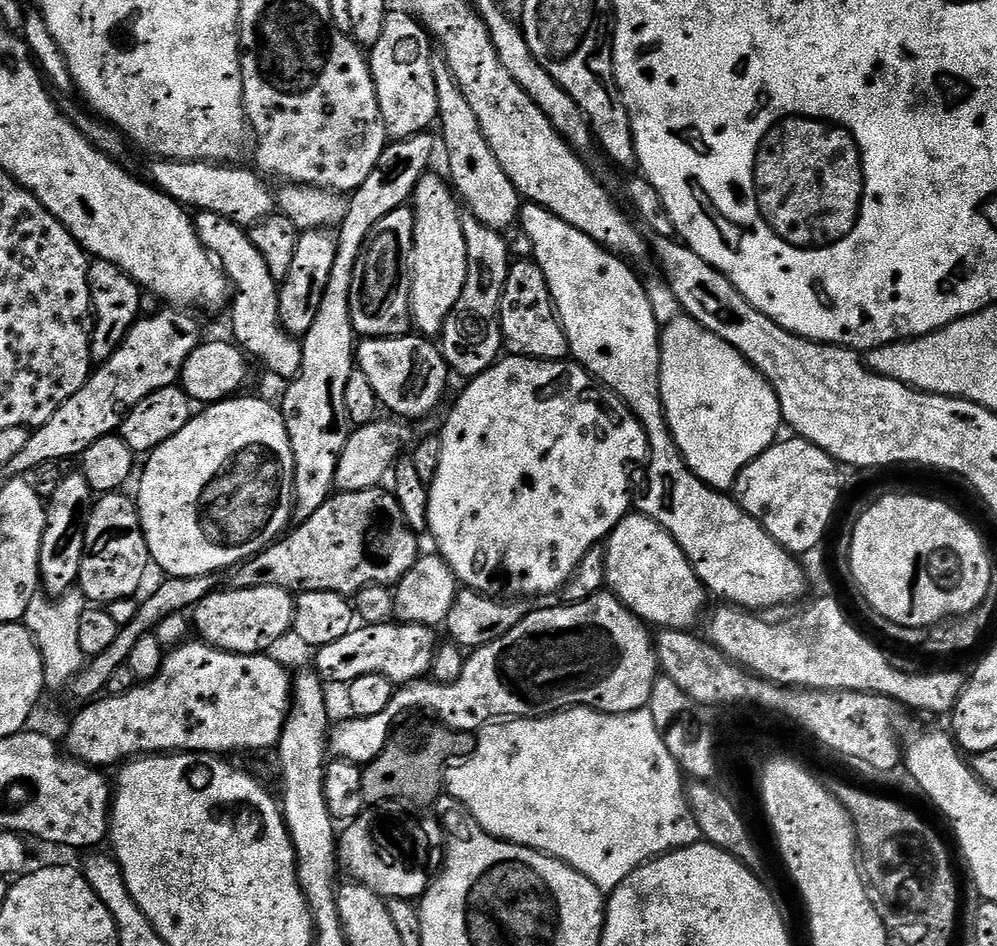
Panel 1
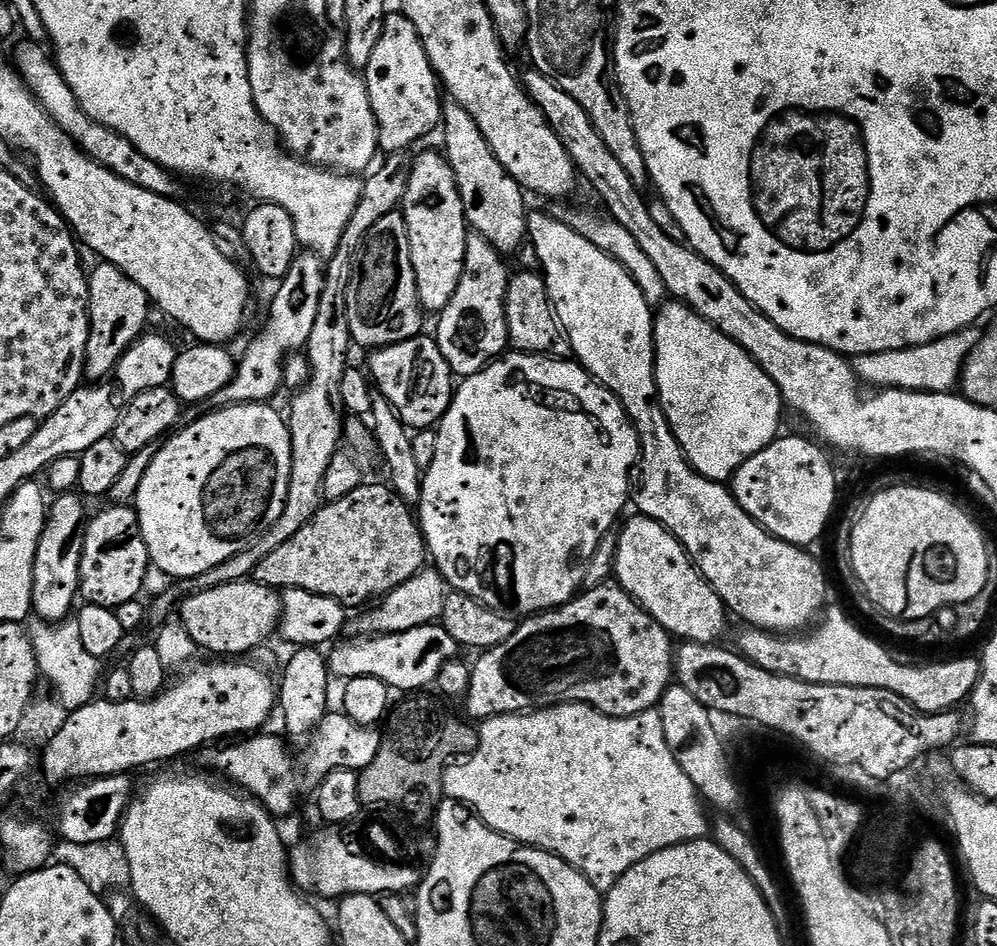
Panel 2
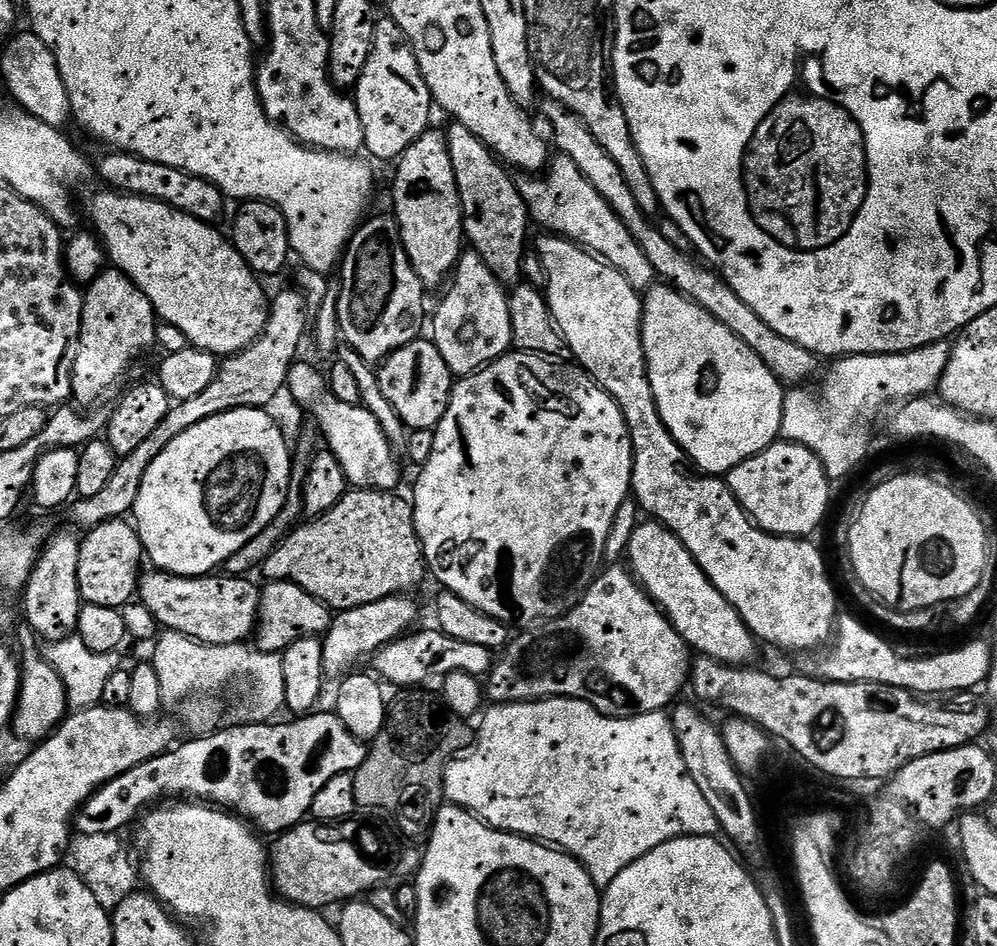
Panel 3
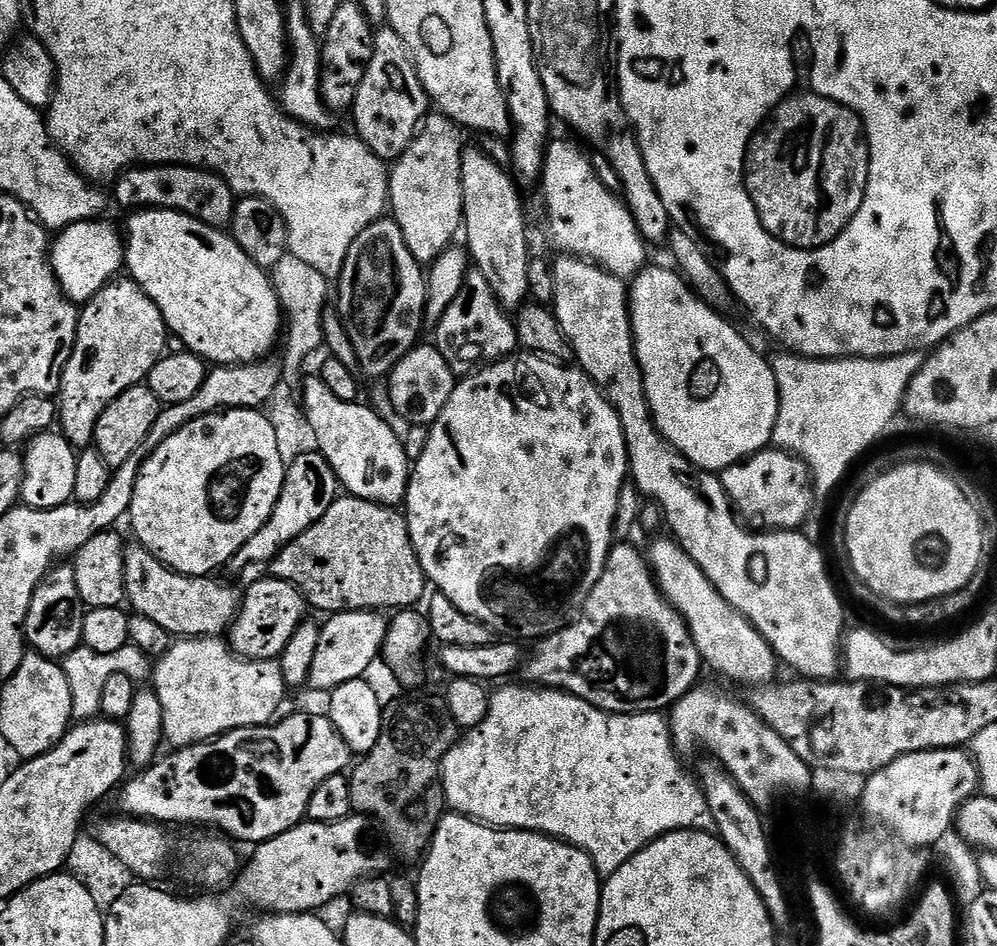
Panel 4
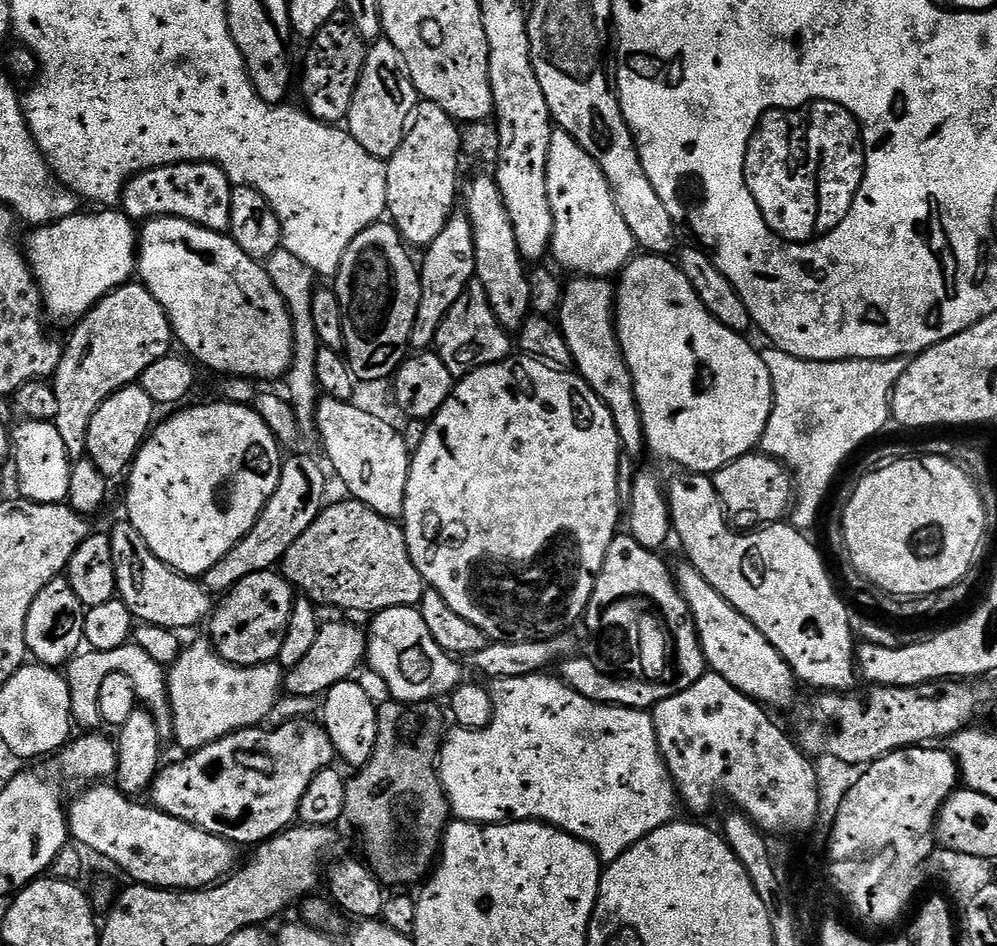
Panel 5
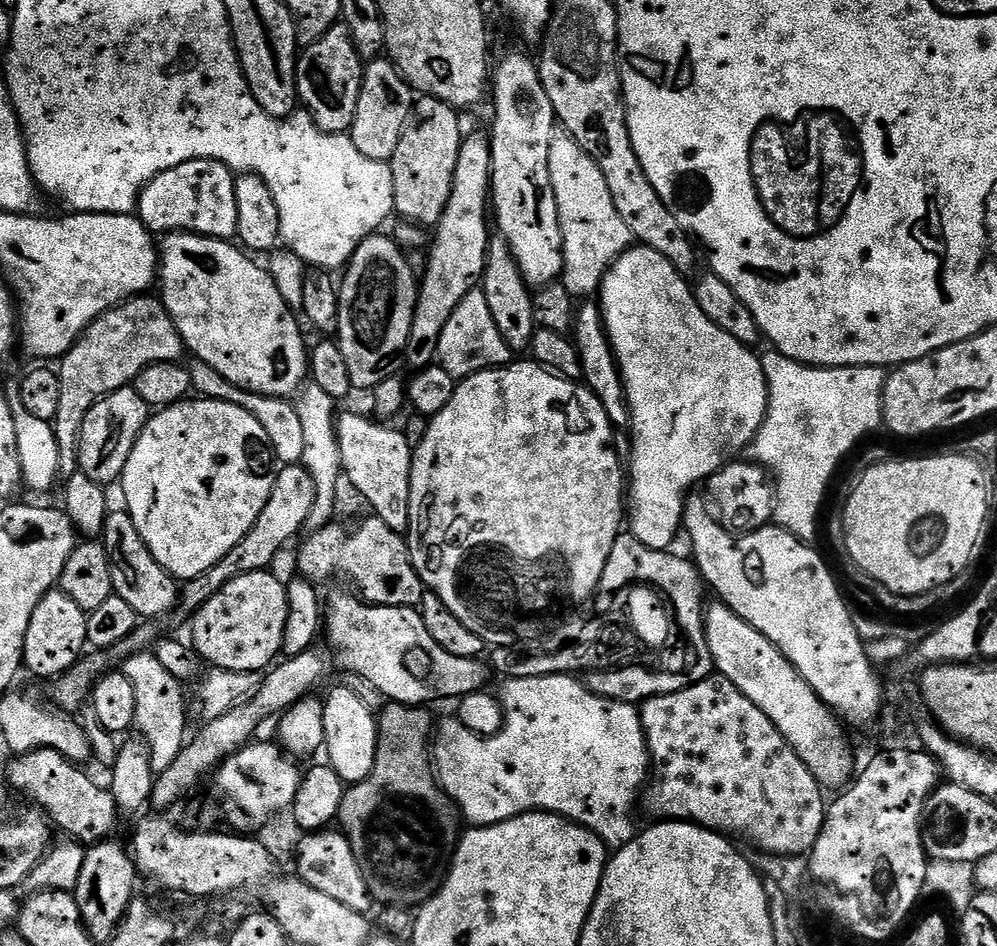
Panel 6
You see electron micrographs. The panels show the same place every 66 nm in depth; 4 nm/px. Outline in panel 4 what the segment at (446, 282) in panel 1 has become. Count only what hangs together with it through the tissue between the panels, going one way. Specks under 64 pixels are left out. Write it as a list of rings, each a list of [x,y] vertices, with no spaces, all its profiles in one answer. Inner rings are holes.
[[[443,114],[425,115],[422,127],[410,146],[391,165],[388,177],[388,202],[391,219],[402,230],[402,238],[422,266],[431,266],[444,251],[453,247],[452,240],[462,228],[461,129]]]

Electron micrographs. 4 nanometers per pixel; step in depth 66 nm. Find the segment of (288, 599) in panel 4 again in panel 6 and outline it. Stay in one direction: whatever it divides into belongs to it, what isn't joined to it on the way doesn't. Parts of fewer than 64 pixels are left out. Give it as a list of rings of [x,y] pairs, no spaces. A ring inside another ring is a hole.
[[[272,570],[242,574],[226,582],[226,586],[222,586],[222,590],[218,590],[218,594],[210,598],[210,602],[206,602],[194,613],[191,617],[190,643],[201,661],[213,669],[260,674],[271,669],[284,651],[287,617],[288,589],[283,579],[280,581]]]

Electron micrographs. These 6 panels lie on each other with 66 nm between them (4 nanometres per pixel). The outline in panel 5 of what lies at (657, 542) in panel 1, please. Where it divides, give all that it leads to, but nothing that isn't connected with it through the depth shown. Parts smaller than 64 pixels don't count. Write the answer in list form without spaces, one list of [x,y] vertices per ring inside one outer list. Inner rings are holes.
[[[681,562],[675,565],[674,575],[682,598],[692,611],[705,665],[726,678],[726,682],[730,682],[730,686],[734,686],[743,696],[749,696],[764,706],[773,704],[776,708],[786,707],[796,696],[798,681],[782,654],[778,654],[772,643],[737,608],[730,606],[730,602],[726,602],[726,598],[722,598],[722,594],[718,594],[706,578],[702,578],[693,564]]]

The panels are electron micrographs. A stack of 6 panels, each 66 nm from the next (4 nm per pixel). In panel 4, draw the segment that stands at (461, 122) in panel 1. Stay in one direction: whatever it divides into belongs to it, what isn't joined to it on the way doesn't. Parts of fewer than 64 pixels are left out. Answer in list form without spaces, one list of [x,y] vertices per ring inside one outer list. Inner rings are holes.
[[[472,148],[460,157],[462,164],[462,198],[464,199],[463,235],[468,235],[466,251],[475,271],[486,278],[494,298],[508,314],[524,307],[529,299],[527,266],[528,232],[524,229],[524,210],[516,194],[517,183],[507,171],[503,172],[490,157]]]

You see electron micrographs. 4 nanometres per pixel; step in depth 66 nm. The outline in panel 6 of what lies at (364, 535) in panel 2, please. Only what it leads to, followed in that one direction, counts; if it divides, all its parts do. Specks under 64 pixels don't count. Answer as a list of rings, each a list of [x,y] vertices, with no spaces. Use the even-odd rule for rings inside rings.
[[[365,516],[353,532],[347,532],[339,522],[315,529],[296,556],[299,575],[313,582],[328,580],[332,575],[345,576],[360,587],[358,595],[367,604],[416,608],[426,589],[412,565],[407,539],[378,517]]]

